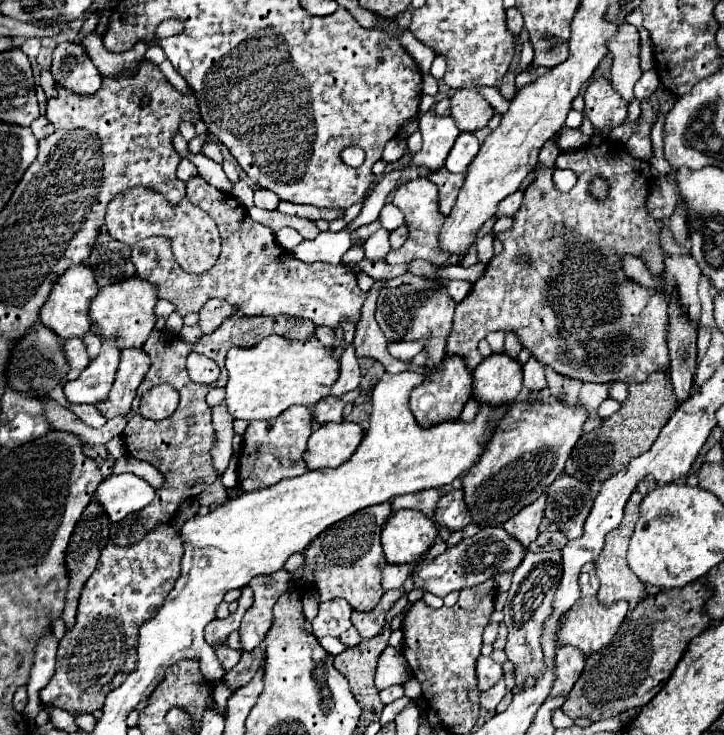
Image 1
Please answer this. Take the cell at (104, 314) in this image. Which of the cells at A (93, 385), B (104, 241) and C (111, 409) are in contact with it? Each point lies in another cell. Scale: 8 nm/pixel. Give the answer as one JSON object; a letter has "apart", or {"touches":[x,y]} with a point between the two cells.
{"A":{"touches":[114,341]},"B":{"touches":[118,282]},"C":{"touches":[131,347]}}

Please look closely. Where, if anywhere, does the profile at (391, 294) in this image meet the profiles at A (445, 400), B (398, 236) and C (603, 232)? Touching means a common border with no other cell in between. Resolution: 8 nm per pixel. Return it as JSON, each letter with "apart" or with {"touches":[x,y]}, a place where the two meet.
{"A":{"touches":[436,364]},"B":"apart","C":{"touches":[451,328]}}

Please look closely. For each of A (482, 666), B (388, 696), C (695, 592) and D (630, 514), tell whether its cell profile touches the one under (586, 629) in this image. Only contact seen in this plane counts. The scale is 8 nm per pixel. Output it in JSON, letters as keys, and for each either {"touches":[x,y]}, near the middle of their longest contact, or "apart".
{"A":"apart","B":"apart","C":{"touches":[613,639]},"D":{"touches":[598,590]}}

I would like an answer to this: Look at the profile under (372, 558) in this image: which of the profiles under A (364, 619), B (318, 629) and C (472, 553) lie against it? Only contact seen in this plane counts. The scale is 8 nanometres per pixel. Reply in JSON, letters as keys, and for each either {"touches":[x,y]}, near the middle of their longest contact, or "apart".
{"A":{"touches":[373,607]},"B":{"touches":[341,598]},"C":"apart"}

